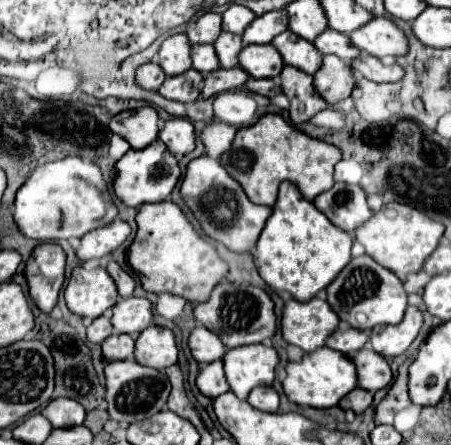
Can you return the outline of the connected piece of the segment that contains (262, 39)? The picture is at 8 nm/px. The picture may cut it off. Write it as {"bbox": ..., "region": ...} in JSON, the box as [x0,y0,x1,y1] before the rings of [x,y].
{"bbox":[242,11,288,43],"region":[[[268,11],[252,21],[252,25],[242,35],[244,43],[270,43],[276,33],[286,31],[288,17],[284,11]]]}

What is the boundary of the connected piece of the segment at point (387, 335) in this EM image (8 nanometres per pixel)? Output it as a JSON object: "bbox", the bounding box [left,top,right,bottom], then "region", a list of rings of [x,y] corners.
{"bbox":[370,307,424,357],"region":[[[408,307],[404,319],[398,325],[386,325],[384,331],[382,327],[372,329],[372,337],[370,337],[372,349],[382,357],[402,355],[416,339],[422,323],[424,323],[422,311],[418,307]]]}

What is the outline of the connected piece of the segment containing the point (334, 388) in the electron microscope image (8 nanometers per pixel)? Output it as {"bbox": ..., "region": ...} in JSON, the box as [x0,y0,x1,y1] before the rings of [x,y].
{"bbox":[282,347,358,409],"region":[[[328,347],[316,349],[314,353],[304,353],[302,361],[288,363],[286,365],[286,379],[282,381],[284,393],[292,403],[304,405],[304,407],[316,407],[316,409],[328,409],[340,403],[342,397],[346,397],[352,389],[358,387],[356,377],[356,365],[352,359],[344,357],[342,353],[336,353]]]}

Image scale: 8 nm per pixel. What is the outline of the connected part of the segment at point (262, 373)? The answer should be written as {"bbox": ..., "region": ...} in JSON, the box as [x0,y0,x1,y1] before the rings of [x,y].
{"bbox":[224,345,280,399],"region":[[[244,345],[228,349],[224,355],[224,371],[230,389],[238,399],[246,399],[258,385],[272,385],[280,357],[274,347]]]}

